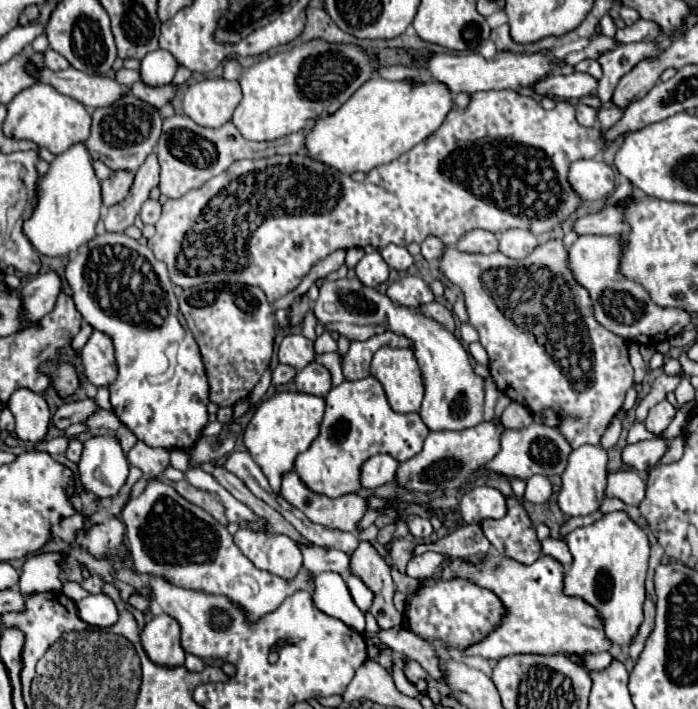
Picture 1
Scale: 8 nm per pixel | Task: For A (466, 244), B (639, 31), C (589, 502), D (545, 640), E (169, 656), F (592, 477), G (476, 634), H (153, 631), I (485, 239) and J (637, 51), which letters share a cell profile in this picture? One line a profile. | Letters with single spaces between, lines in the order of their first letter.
A I
B
C F
D
E H
G
J

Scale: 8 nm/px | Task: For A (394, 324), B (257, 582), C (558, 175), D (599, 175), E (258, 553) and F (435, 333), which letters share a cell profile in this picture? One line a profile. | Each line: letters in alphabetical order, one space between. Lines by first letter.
A F
B
C
D
E

